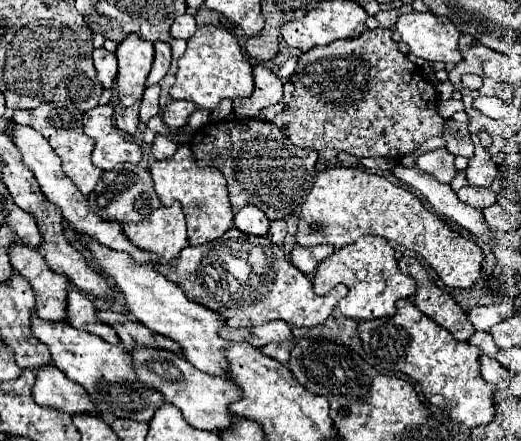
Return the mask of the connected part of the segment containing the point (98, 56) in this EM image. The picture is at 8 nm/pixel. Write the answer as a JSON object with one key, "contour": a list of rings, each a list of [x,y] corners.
{"contour":[[[94,49],[94,67],[98,71],[98,81],[102,83],[104,89],[110,89],[114,85],[116,73],[118,73],[118,59],[114,53],[106,49]]]}

